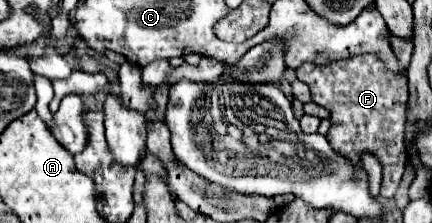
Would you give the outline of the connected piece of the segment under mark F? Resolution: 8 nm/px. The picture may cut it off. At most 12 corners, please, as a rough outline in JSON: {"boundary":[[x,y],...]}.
{"boundary":[[377,56],[303,64],[331,114],[333,152],[383,166],[393,198],[407,164],[407,78]]}

